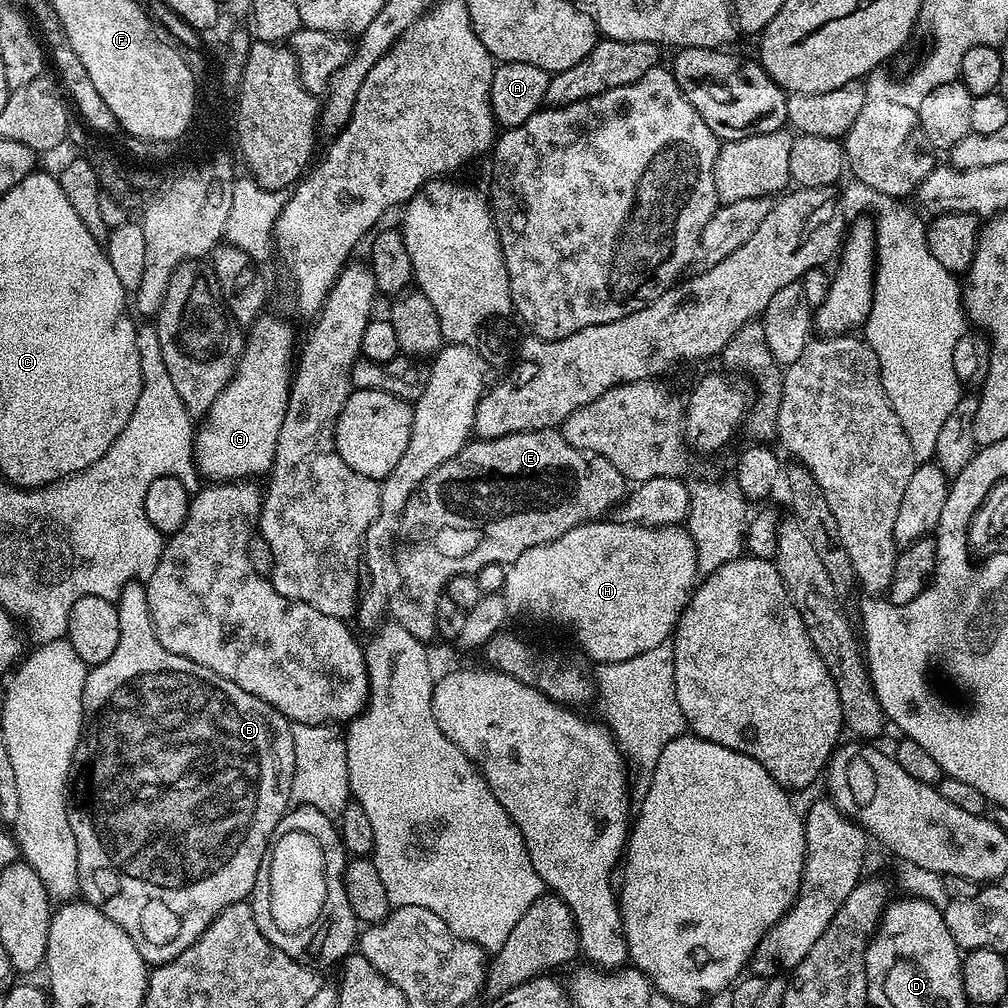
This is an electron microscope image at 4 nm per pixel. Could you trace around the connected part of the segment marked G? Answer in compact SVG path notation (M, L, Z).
M261 315L247 329L248 341L243 341L236 360L236 370L230 382L214 398L214 406L195 425L192 442L192 458L196 462L196 471L201 477L209 476L212 482L247 481L259 478L271 469L276 457L278 434L282 430L282 418L286 418L288 409L288 391L292 389L294 375L294 348L292 352L292 332L284 320L276 316Z

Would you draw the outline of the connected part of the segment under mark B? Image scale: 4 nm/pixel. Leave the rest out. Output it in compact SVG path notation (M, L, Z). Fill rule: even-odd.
M143 583L126 585L120 591L116 610L120 616L120 633L114 654L101 664L91 665L84 683L84 726L80 734L80 746L74 757L74 775L70 780L68 821L78 846L79 895L87 903L99 908L106 918L113 920L128 935L138 954L142 954L145 964L159 966L170 963L187 950L207 930L220 911L251 897L254 878L258 878L258 870L269 855L270 841L277 835L280 820L290 807L291 782L295 774L294 743L291 742L288 717L273 704L262 702L262 698L242 690L242 686L234 686L234 682L222 678L222 674L214 674L214 670L162 646L156 631L152 629L148 589Z

